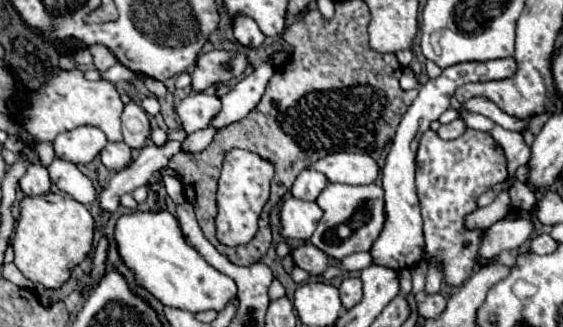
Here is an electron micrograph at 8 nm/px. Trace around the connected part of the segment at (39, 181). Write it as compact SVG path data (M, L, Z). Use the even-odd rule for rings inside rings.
M29 165L25 175L19 179L19 187L25 195L43 195L51 187L51 179L45 167Z

